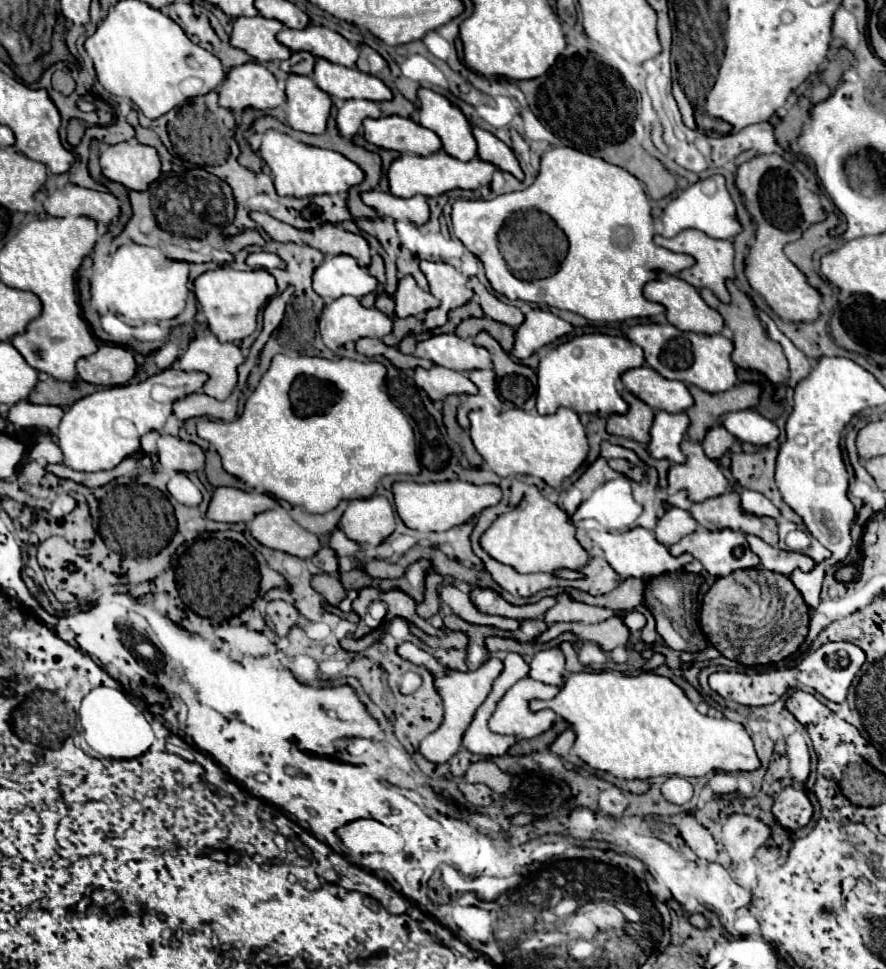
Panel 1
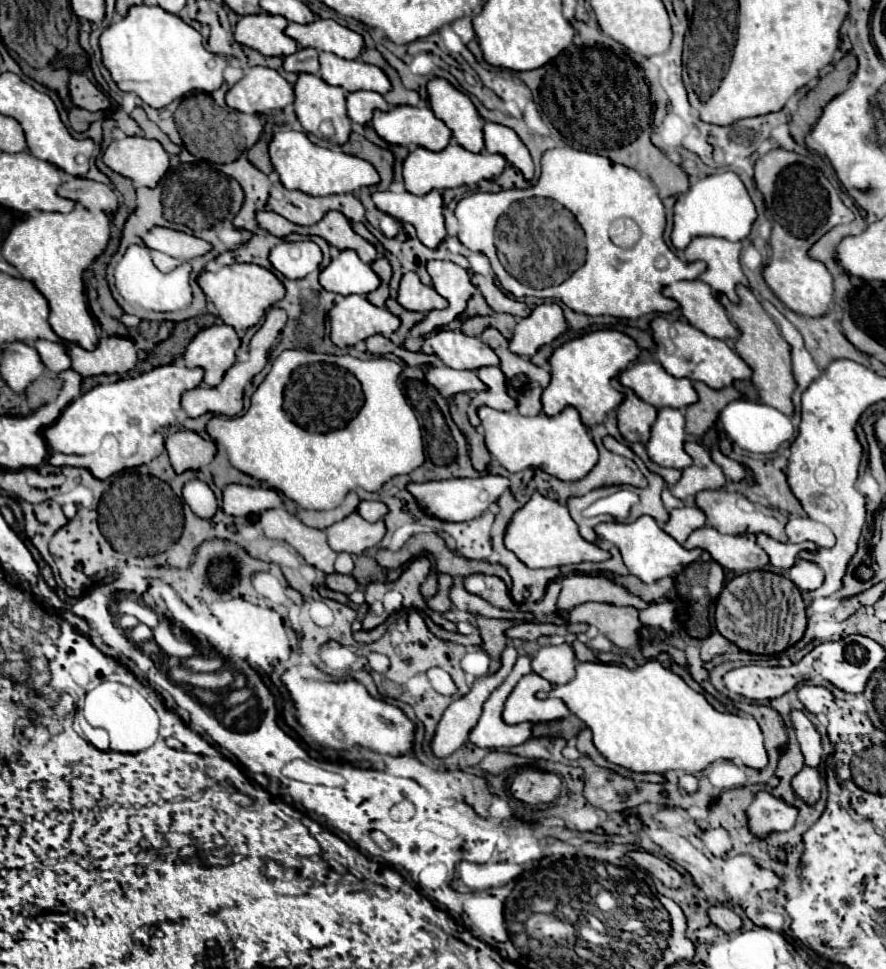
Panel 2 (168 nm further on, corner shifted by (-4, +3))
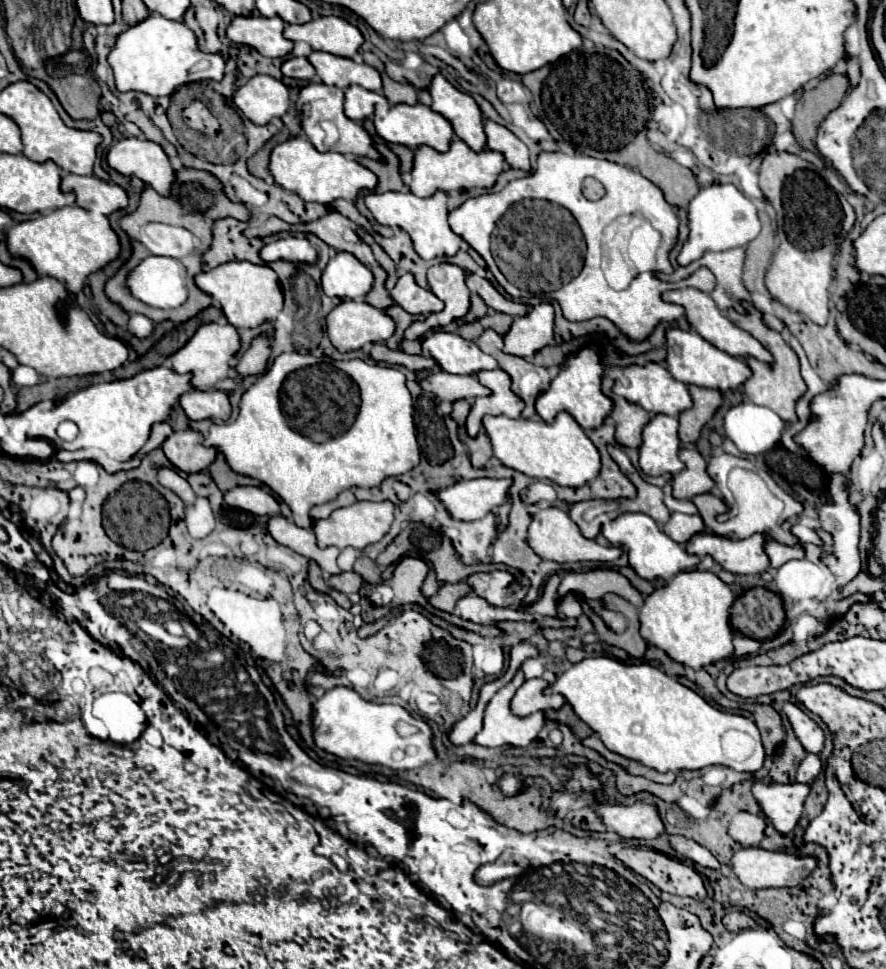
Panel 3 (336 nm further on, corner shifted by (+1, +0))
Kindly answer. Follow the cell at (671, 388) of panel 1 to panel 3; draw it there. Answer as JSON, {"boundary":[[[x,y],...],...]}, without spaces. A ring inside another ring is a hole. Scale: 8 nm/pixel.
{"boundary":[[[648,362],[644,366],[628,366],[624,370],[624,378],[614,384],[614,394],[630,400],[632,404],[642,406],[650,414],[668,414],[678,416],[682,410],[688,410],[692,406],[692,398],[688,394],[686,384],[678,382],[664,366],[656,362]]]}

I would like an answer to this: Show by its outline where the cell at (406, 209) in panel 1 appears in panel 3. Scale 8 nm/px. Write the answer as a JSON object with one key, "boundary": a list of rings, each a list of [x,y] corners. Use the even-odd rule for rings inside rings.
{"boundary":[[[384,192],[384,194],[368,194],[366,196],[366,208],[372,212],[372,216],[384,226],[390,226],[390,228],[398,226],[398,228],[406,230],[414,242],[414,250],[424,260],[442,258],[442,256],[450,258],[460,250],[460,246],[464,242],[448,226],[446,202],[448,202],[446,192],[436,192],[430,198],[418,198],[412,192]]]}

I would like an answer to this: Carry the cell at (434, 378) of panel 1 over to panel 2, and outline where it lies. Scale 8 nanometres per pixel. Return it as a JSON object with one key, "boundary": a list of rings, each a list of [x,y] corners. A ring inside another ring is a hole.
{"boundary":[[[439,365],[439,367],[431,367],[425,379],[443,397],[453,397],[457,393],[469,393],[469,391],[485,391],[485,385],[475,371],[457,371],[457,369]]]}

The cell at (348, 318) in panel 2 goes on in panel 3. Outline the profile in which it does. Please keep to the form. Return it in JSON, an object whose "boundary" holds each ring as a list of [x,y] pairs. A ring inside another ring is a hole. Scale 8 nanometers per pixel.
{"boundary":[[[344,300],[326,316],[326,332],[344,354],[360,350],[368,342],[386,342],[394,334],[394,320],[366,302]]]}

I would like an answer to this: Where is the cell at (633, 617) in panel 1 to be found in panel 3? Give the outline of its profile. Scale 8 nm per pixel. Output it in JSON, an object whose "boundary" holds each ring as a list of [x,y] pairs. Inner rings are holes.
{"boundary":[[[692,570],[692,572],[680,572],[678,576],[674,576],[672,582],[668,582],[662,588],[656,588],[642,604],[640,608],[640,636],[648,642],[658,646],[660,650],[664,650],[674,662],[682,664],[682,666],[690,666],[694,670],[700,670],[712,662],[724,660],[730,654],[734,654],[734,646],[732,646],[732,638],[738,634],[732,628],[730,622],[730,608],[736,602],[736,594],[730,588],[730,584],[726,584],[724,580],[720,580],[714,572],[710,570]]]}

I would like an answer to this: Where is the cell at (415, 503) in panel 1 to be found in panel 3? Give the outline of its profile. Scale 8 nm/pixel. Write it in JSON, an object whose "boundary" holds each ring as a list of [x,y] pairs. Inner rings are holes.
{"boundary":[[[476,478],[476,480],[458,480],[456,484],[438,492],[442,504],[448,508],[456,520],[480,520],[494,506],[500,506],[508,498],[508,488],[512,480],[494,480],[494,478]]]}

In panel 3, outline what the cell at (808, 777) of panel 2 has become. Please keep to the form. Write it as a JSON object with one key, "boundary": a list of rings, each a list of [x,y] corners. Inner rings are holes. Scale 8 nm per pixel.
{"boundary":[[[806,754],[806,758],[802,760],[800,768],[798,768],[798,776],[796,780],[798,782],[804,782],[804,784],[810,784],[814,782],[814,778],[820,774],[822,770],[822,760],[818,754]]]}

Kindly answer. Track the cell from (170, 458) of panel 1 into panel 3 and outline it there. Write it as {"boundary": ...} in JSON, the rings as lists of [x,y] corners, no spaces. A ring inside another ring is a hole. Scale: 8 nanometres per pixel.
{"boundary":[[[180,430],[168,436],[162,444],[166,458],[172,462],[174,468],[182,472],[202,472],[206,470],[214,458],[216,448],[206,448],[202,444],[202,436],[196,430]]]}

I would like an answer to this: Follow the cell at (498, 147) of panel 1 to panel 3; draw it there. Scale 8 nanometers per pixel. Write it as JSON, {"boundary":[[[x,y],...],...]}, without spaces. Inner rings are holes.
{"boundary":[[[492,120],[484,122],[486,128],[486,136],[488,136],[488,148],[502,152],[506,162],[512,168],[518,170],[530,170],[530,160],[528,160],[528,148],[522,140],[518,140],[506,126],[500,126]]]}

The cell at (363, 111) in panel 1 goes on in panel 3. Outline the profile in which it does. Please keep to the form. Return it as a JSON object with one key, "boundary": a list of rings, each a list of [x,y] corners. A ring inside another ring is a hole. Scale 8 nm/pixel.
{"boundary":[[[348,86],[346,88],[346,102],[344,102],[344,114],[356,122],[366,120],[374,114],[376,104],[384,100],[382,94],[366,90],[362,86]]]}

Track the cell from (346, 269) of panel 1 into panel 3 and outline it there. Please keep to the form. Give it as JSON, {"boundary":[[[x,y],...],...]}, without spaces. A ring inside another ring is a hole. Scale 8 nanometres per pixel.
{"boundary":[[[338,252],[322,274],[322,288],[328,296],[364,300],[372,288],[372,272],[350,252]]]}

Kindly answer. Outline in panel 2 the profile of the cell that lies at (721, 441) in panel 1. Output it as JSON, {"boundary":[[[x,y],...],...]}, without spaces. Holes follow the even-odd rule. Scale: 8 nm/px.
{"boundary":[[[713,447],[711,449],[711,459],[723,469],[723,473],[725,473],[725,477],[727,479],[733,479],[733,481],[741,481],[743,479],[743,469],[741,469],[741,465],[737,463],[737,461],[731,461],[729,457],[725,457],[721,451],[719,451],[719,447]]]}

